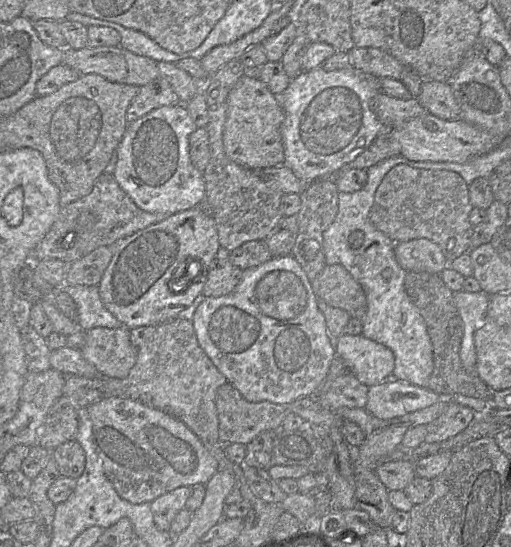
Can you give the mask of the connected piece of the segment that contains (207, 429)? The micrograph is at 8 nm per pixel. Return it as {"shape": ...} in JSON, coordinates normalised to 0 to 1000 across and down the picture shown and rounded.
{"shape":[[[342,581],[339,585],[294,596],[252,603],[254,622],[266,640],[266,664],[245,691],[196,687],[166,691],[129,686],[123,722],[131,724],[151,744],[172,744],[200,729],[215,726],[254,728],[294,744],[319,750],[356,770],[397,810],[434,812],[429,797],[429,768],[423,748],[423,718],[431,706],[446,698],[413,656],[391,634],[372,585]]]}

